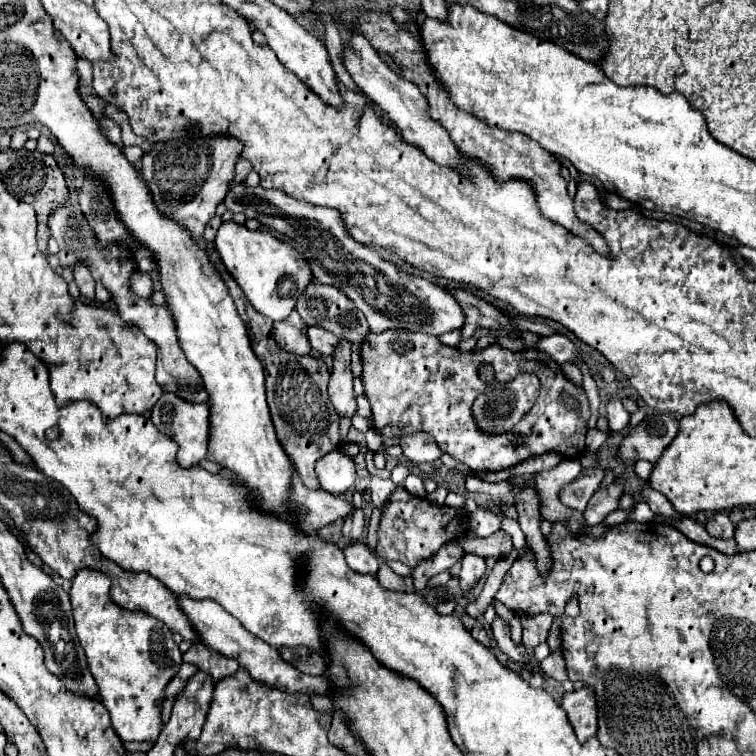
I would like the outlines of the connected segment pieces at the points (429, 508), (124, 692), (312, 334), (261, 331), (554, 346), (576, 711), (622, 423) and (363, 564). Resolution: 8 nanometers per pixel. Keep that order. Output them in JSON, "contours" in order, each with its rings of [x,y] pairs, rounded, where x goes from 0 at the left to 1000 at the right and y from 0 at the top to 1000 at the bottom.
{"contours":[[[[525,643],[512,667],[504,672],[504,690],[499,701],[499,735],[504,741],[528,741],[541,751],[549,751],[557,741],[573,738],[591,717],[612,712],[620,701],[620,683],[615,672],[594,672],[570,667],[562,659],[541,653],[533,643]]],[[[110,751],[102,757],[94,775],[94,802],[99,833],[110,852],[118,886],[131,907],[131,926],[147,944],[147,955],[160,979],[205,984],[216,952],[213,934],[218,929],[218,910],[237,889],[239,862],[229,849],[226,833],[194,815],[157,804],[144,791],[147,765],[134,757]]],[[[409,434],[406,439],[409,444],[409,452],[411,452],[411,460],[419,463],[425,471],[440,471],[446,455],[448,455],[448,447],[427,434]]],[[[282,325],[274,328],[274,339],[284,349],[284,357],[292,362],[295,373],[300,376],[306,394],[316,410],[316,418],[324,426],[324,431],[329,434],[335,466],[340,468],[340,474],[345,476],[345,481],[351,487],[353,532],[358,540],[358,553],[364,561],[366,579],[369,579],[377,601],[388,611],[390,622],[396,624],[401,640],[406,640],[406,646],[422,646],[422,638],[417,635],[417,611],[448,590],[448,550],[443,550],[443,545],[438,545],[438,534],[433,529],[433,505],[435,505],[433,481],[427,479],[427,474],[417,476],[411,471],[401,471],[398,481],[396,481],[396,471],[372,466],[372,460],[364,455],[364,447],[361,447],[361,437],[358,437],[361,426],[353,423],[351,418],[343,418],[332,407],[329,397],[321,392],[321,384],[313,381],[311,370],[295,354],[290,336],[284,333]]],[[[731,442],[726,447],[716,447],[710,460],[721,468],[726,468],[737,481],[745,481],[745,479],[753,479],[753,476],[761,476],[761,474],[769,474],[769,468],[763,466],[763,460],[758,458],[758,452],[745,444],[745,442]]],[[[769,910],[745,918],[742,937],[750,942],[750,950],[766,976],[766,981],[779,979],[790,968],[790,931],[787,915],[782,910]]],[[[816,526],[803,532],[803,553],[806,553],[803,574],[819,574],[832,561],[832,545],[824,540],[821,529],[816,529]]],[[[464,717],[462,722],[456,722],[456,738],[470,757],[496,759],[501,754],[501,741],[480,717]]]]}

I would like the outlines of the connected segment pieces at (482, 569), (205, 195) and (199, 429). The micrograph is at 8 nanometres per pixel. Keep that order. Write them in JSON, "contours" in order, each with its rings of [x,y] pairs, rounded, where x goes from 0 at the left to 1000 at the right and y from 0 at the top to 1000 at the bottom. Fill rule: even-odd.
{"contours":[[[[612,733],[610,738],[610,757],[607,757],[607,778],[612,783],[620,783],[644,757],[642,738],[628,733]]],[[[300,180],[269,183],[266,188],[247,183],[202,190],[202,198],[187,212],[187,235],[197,246],[210,283],[237,294],[258,317],[266,317],[271,296],[284,286],[284,275],[298,262],[300,246],[311,233],[316,196],[321,196],[321,190],[316,190],[316,185],[300,185]]],[[[216,521],[208,534],[200,542],[200,558],[224,577],[229,585],[234,585],[237,598],[234,608],[242,614],[242,619],[263,616],[274,606],[274,587],[276,587],[276,534],[253,534],[247,529],[239,529],[237,524]]]]}

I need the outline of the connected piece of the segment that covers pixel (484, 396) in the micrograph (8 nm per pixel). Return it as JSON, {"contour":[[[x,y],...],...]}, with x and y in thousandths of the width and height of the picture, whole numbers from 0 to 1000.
{"contour":[[[687,495],[681,497],[681,503],[676,505],[647,505],[642,519],[636,519],[631,524],[631,529],[626,532],[626,556],[631,561],[631,566],[636,571],[644,574],[665,574],[665,571],[676,571],[681,566],[681,561],[687,556],[694,553],[694,548],[705,540],[705,534],[710,532],[713,524],[713,500],[708,495]]]}

